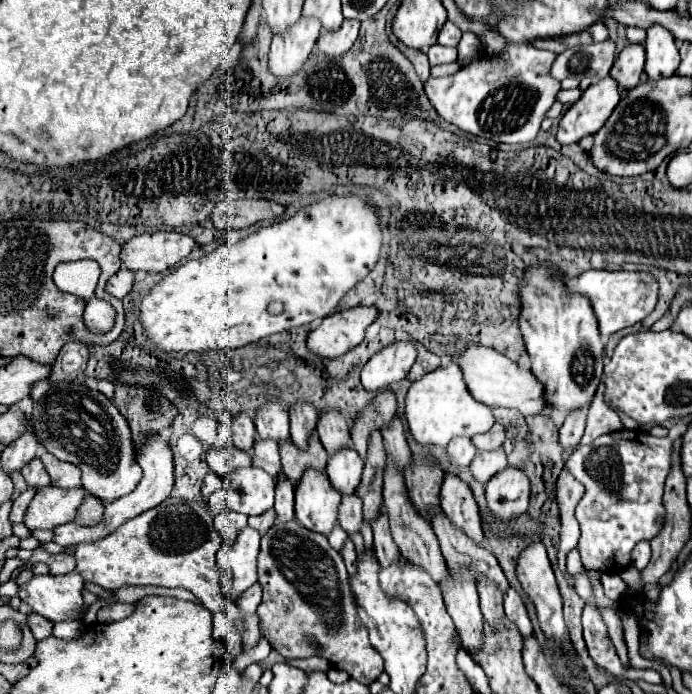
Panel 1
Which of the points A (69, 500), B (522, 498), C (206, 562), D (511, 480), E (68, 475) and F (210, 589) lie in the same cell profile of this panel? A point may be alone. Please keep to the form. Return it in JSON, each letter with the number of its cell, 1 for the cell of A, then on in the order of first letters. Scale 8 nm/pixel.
{"A":1,"B":2,"C":3,"D":2,"E":4,"F":3}

